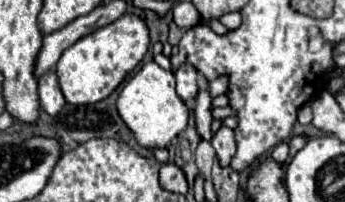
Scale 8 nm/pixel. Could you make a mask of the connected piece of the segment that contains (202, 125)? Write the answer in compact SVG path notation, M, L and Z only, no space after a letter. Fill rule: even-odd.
M201 90L197 96L197 106L195 106L195 122L197 122L197 132L201 138L211 140L211 96L207 90Z

